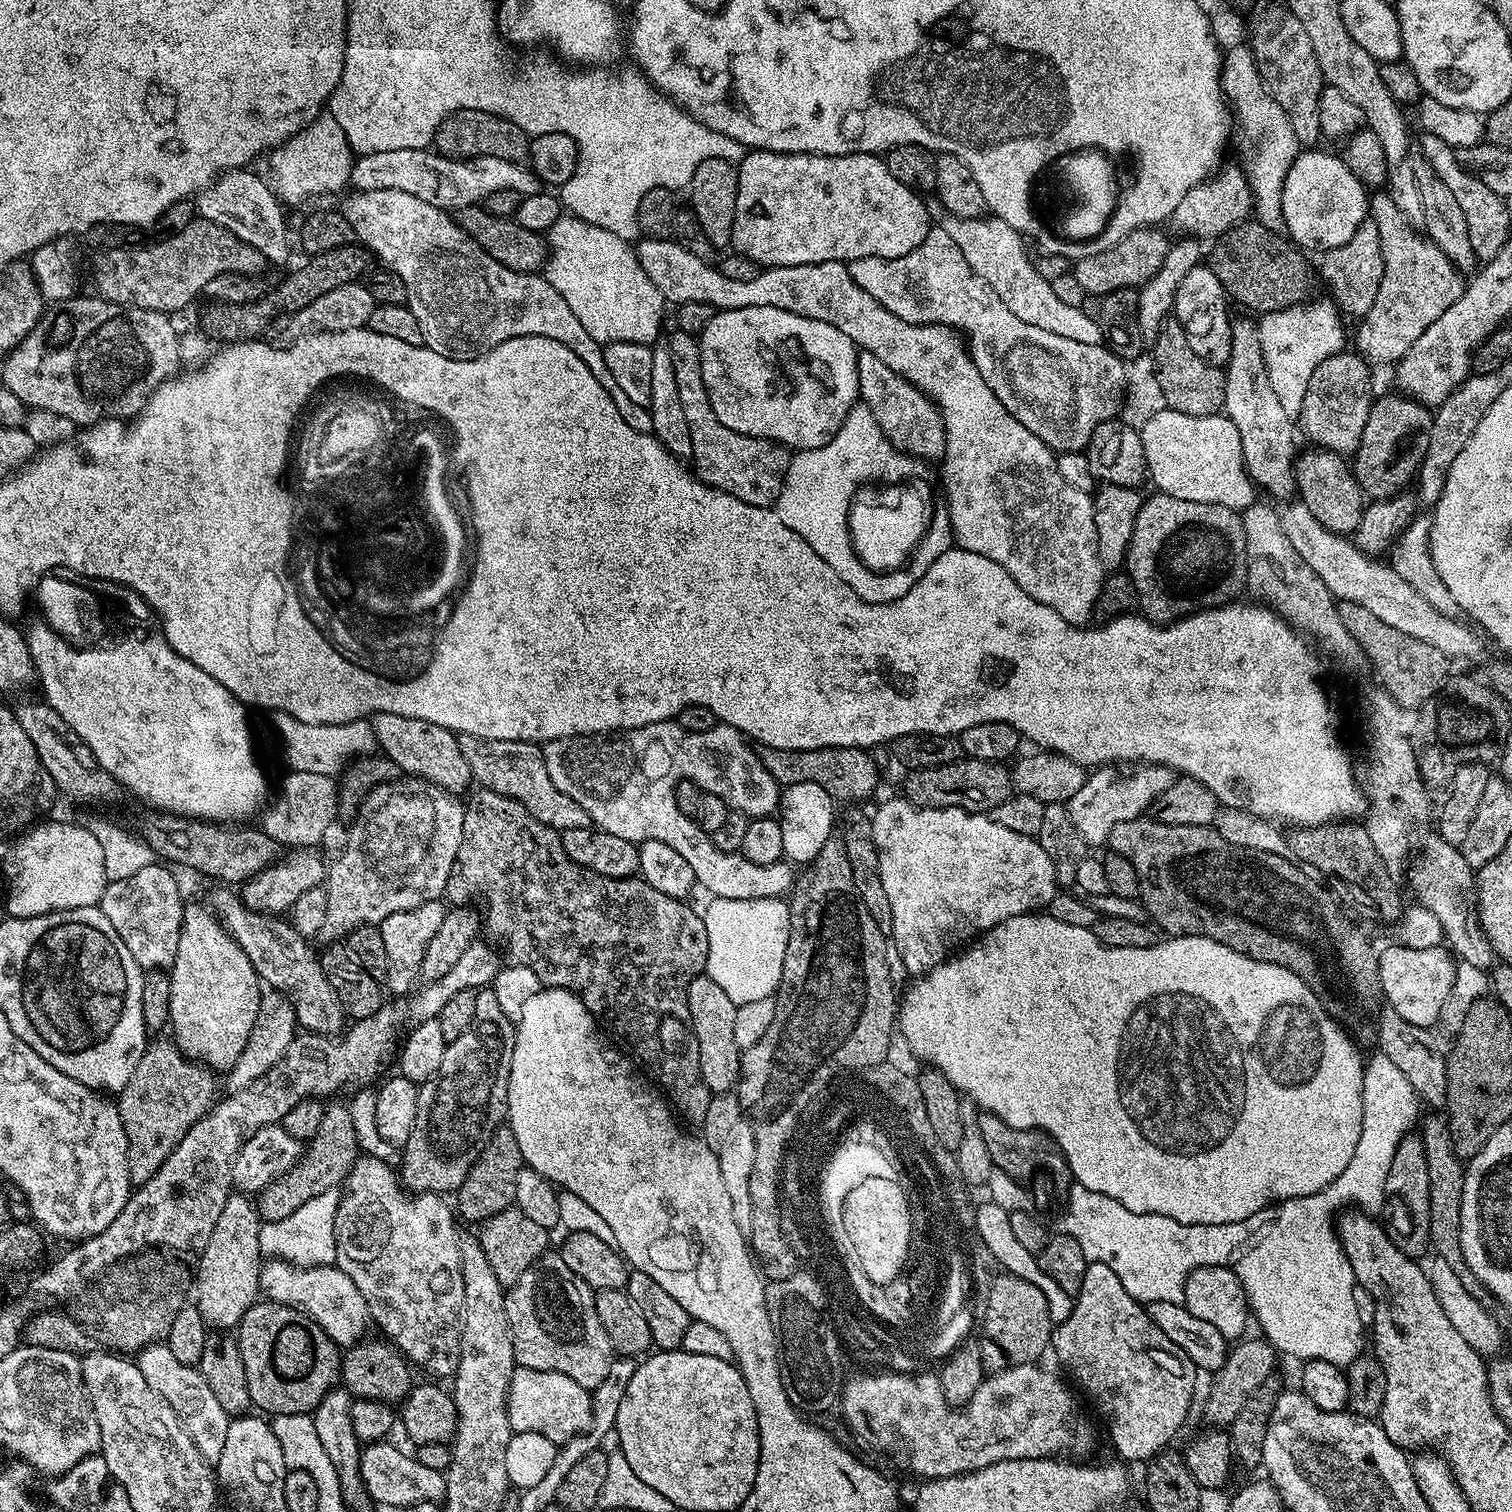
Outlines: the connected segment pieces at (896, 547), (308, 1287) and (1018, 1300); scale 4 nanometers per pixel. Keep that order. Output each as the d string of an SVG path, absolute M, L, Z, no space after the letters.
M926 470L919 474L907 472L899 478L865 478L858 482L856 491L848 498L849 507L844 518L848 544L852 556L870 578L886 578L910 570L910 565L928 540L933 525L936 525L934 514L938 507L938 501L929 491L929 478Z
M269 1259L260 1270L259 1291L273 1304L285 1304L299 1308L338 1346L360 1343L369 1335L368 1324L373 1323L366 1298L362 1298L354 1278L350 1278L338 1267L296 1267L280 1259Z
M1000 1274L1000 1277L988 1288L986 1303L992 1307L986 1315L984 1329L989 1333L988 1337L979 1343L980 1356L984 1358L985 1369L992 1372L1002 1372L1006 1368L1013 1368L1019 1364L1034 1364L1041 1358L1040 1355L1049 1351L1054 1325L1050 1318L1050 1310L1047 1309L1046 1297L1041 1290L1023 1278Z

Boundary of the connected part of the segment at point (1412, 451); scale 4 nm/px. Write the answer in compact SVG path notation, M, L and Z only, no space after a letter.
M1395 394L1373 399L1362 442L1356 447L1350 467L1365 497L1386 500L1398 495L1417 479L1420 464L1428 455L1433 413L1429 405L1420 404L1410 396Z

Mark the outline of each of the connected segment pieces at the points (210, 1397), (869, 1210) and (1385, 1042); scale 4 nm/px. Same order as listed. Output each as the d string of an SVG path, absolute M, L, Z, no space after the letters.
M167 1343L151 1344L135 1353L134 1363L138 1370L142 1370L142 1378L146 1378L150 1390L158 1394L174 1410L180 1420L180 1425L186 1434L198 1446L198 1450L205 1460L215 1462L222 1454L222 1445L226 1443L226 1430L230 1419L226 1410L222 1410L218 1398L210 1391L206 1378L201 1374L199 1367L182 1366L182 1362L174 1359Z
M868 1180L848 1196L848 1209L844 1220L848 1220L848 1232L856 1244L855 1251L870 1282L879 1285L889 1284L897 1279L909 1263L908 1247L910 1246L909 1219L906 1194L900 1193L899 1182L888 1180Z
M1384 1010L1379 1013L1378 1021L1380 1025L1376 1028L1376 1038L1380 1042L1379 1051L1402 1074L1406 1074L1406 1080L1410 1086L1414 1086L1416 1095L1420 1097L1429 1109L1440 1110L1448 1103L1448 1061L1445 1049L1440 1049L1440 1044L1431 1035L1429 1029L1422 1026L1413 1026L1411 1022L1406 1022L1406 1018L1398 1018L1398 1014L1391 1010Z

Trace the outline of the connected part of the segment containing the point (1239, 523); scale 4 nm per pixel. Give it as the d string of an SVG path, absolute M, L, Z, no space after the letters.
M1149 495L1138 510L1126 571L1144 619L1169 625L1194 612L1233 603L1248 583L1244 517L1235 508Z

